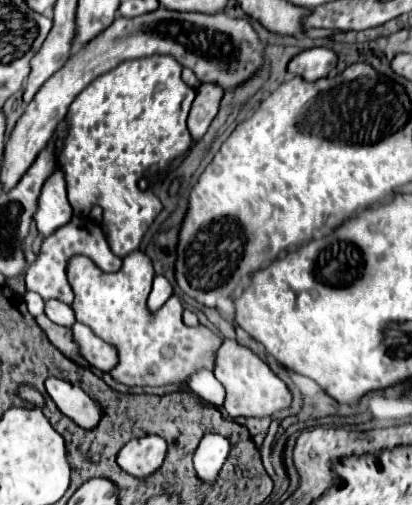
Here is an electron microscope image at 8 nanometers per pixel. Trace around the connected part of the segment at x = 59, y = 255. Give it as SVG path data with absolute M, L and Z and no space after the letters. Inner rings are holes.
M74 216L66 226L58 228L54 234L50 234L42 242L42 248L40 248L40 254L38 254L36 262L32 266L28 266L28 270L26 270L26 288L30 292L40 294L44 300L56 298L64 304L72 304L74 292L72 292L72 288L66 280L66 264L76 254L88 256L102 272L118 272L120 266L122 266L122 258L118 258L110 250L108 242L106 242L106 236L102 234L100 226L92 224L92 220L86 220L84 216Z

